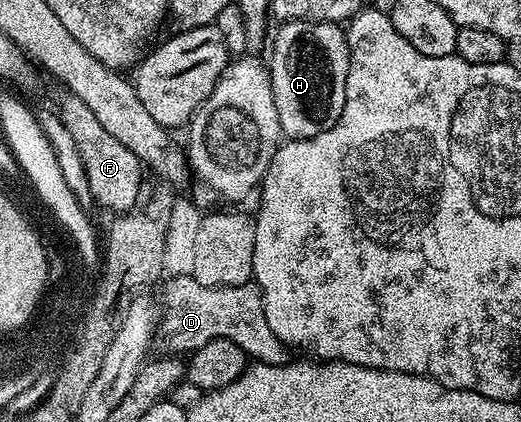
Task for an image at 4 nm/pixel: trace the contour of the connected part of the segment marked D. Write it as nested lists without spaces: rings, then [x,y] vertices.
[[[192,274],[175,276],[165,287],[165,303],[163,299],[161,322],[157,325],[155,336],[156,346],[165,350],[162,352],[177,357],[182,354],[180,351],[195,352],[212,339],[235,341],[246,357],[259,363],[279,365],[291,359],[290,348],[279,341],[279,337],[271,333],[271,325],[267,325],[261,291],[256,283],[250,281],[238,287],[208,287],[199,285]]]

